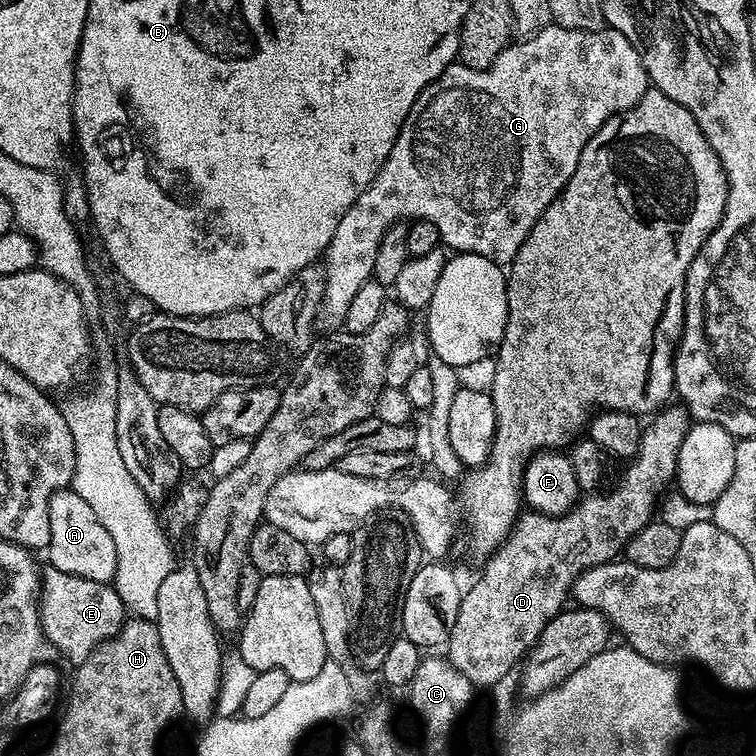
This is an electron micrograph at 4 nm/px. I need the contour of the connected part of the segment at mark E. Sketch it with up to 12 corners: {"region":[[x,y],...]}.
{"region":[[49,571],[44,635],[79,666],[120,633],[115,587]]}

